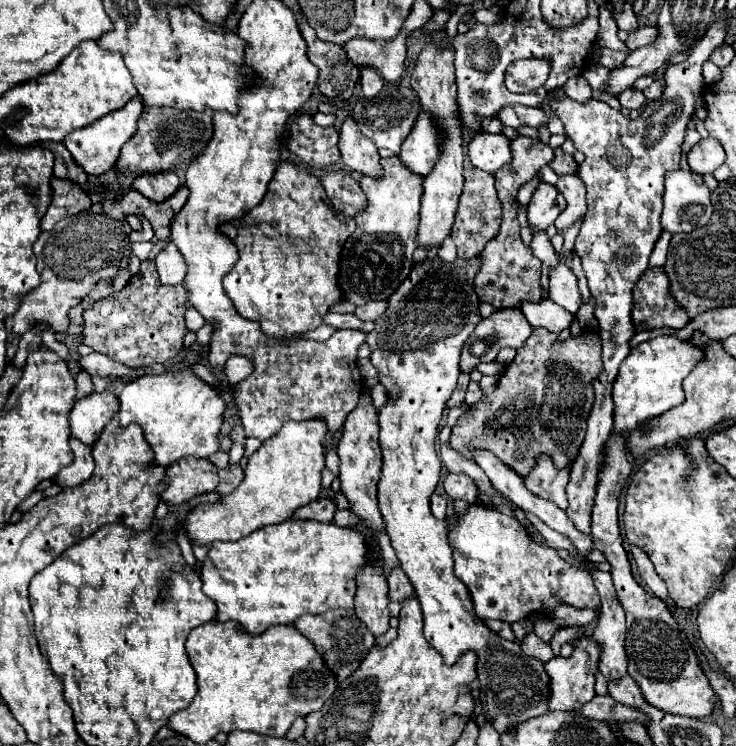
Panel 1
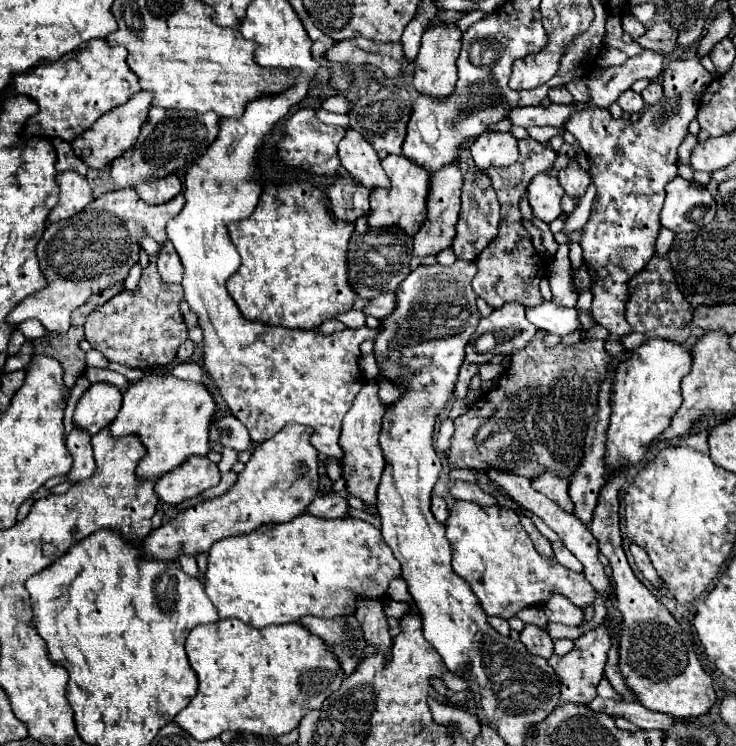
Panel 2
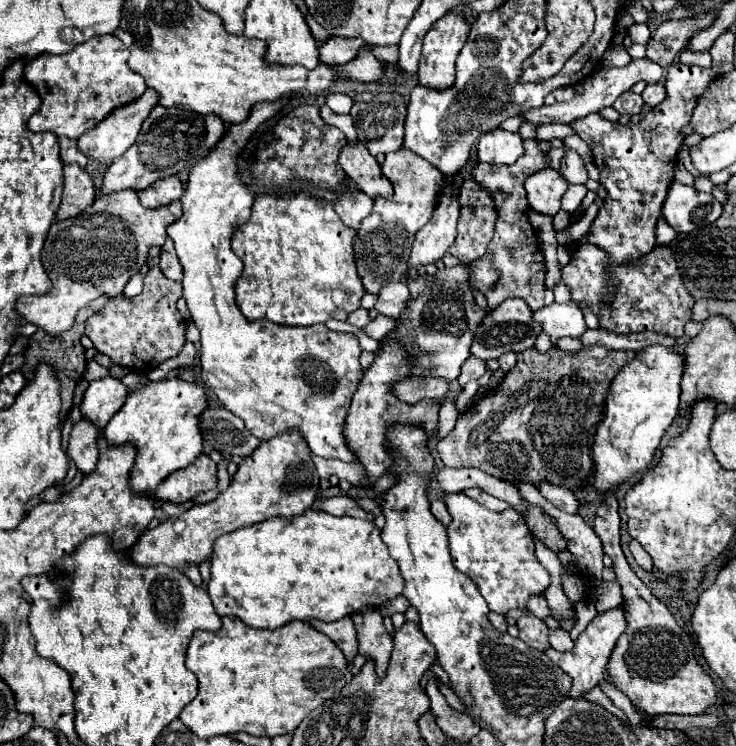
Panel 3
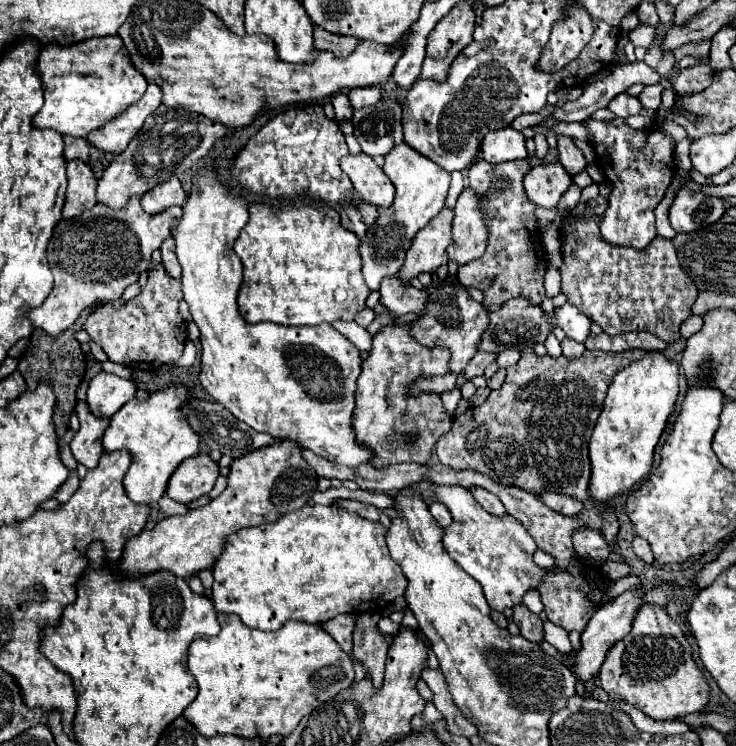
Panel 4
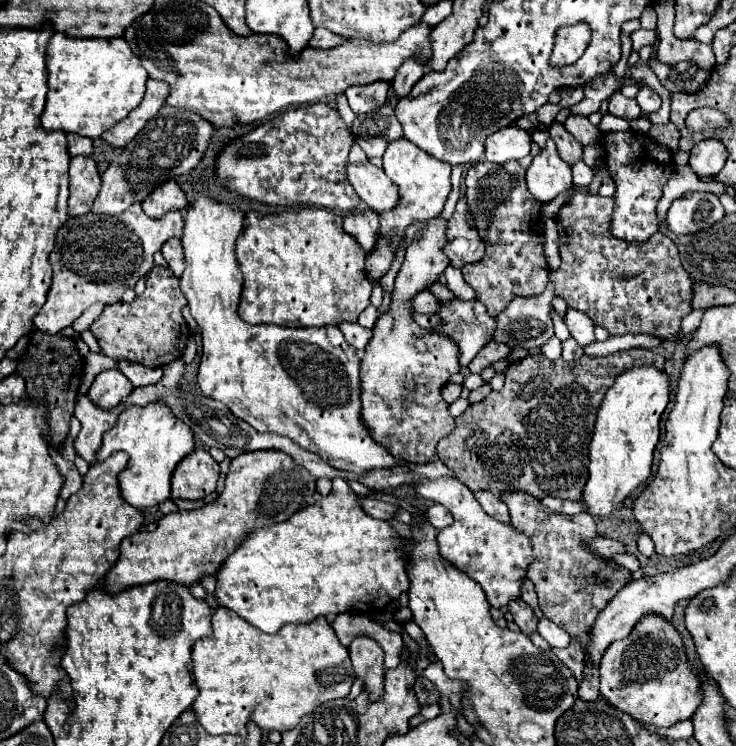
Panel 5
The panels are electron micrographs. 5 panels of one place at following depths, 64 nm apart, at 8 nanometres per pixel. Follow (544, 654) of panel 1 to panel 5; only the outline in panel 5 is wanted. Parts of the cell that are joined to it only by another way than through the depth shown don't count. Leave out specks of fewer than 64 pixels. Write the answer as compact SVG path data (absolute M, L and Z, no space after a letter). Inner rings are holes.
M516 598L508 604L508 610L512 612L514 616L514 622L520 626L520 630L524 634L530 634L536 630L536 624L538 624L538 618L534 614L534 610L522 600L522 598Z

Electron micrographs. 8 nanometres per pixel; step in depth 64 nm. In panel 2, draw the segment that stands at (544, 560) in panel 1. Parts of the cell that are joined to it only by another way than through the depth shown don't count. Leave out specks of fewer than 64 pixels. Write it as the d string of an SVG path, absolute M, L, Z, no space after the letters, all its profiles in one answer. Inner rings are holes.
M456 500L450 508L446 522L446 536L452 546L452 566L458 576L468 580L474 594L488 616L512 618L518 610L546 604L552 592L564 594L576 606L588 606L594 602L596 590L580 572L572 572L560 566L556 560L542 558L520 524L520 518L510 508L488 506L482 508L476 502Z

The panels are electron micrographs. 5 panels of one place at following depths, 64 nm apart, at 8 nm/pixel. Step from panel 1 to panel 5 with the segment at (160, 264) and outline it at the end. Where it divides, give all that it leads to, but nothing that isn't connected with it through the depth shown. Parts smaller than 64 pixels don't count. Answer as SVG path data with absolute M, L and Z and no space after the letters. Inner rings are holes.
M178 238L168 240L168 242L164 244L164 248L162 248L162 254L164 254L164 258L166 258L166 262L168 262L170 270L180 278L180 276L182 276L182 272L184 272L184 268L186 268L184 248L182 248L180 240L178 240Z

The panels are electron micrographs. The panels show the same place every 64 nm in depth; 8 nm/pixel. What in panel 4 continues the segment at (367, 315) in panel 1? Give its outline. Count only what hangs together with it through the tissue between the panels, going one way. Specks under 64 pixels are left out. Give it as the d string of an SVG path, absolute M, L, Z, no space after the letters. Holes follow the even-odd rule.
M386 276L380 284L380 302L396 316L404 316L408 312L426 312L428 294L416 286L398 284L398 276Z

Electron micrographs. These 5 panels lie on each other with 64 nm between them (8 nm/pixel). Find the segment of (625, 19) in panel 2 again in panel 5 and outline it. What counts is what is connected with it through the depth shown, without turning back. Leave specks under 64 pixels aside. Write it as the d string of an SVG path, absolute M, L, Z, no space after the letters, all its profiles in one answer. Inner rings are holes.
M636 30L632 34L632 50L634 52L640 52L640 48L648 46L648 44L654 44L656 42L656 32L654 30Z

